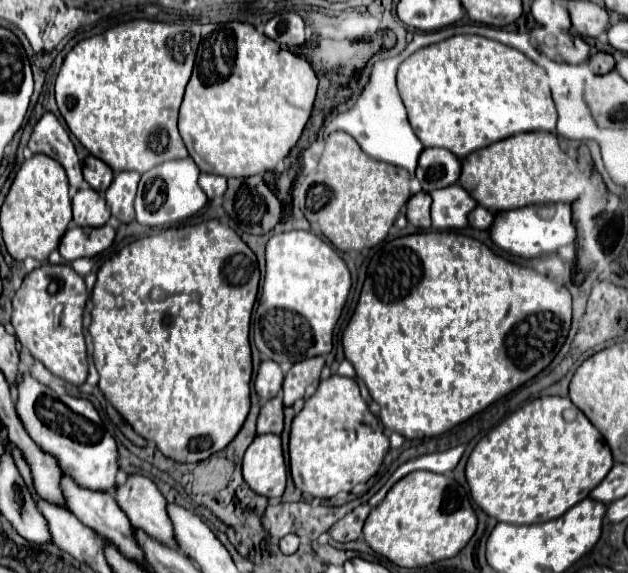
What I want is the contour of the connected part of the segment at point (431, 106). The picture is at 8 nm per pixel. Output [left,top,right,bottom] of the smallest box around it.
[398,34,556,158]

